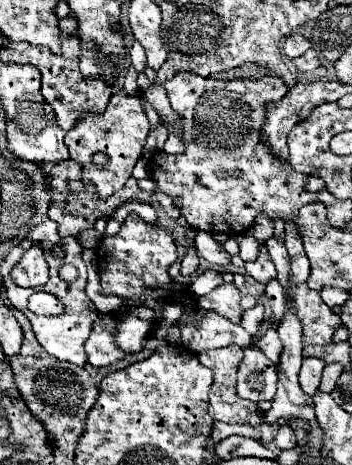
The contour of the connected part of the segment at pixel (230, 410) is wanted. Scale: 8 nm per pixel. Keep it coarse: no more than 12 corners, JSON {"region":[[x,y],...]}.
{"region":[[243,349],[199,353],[213,369],[209,413],[225,423],[261,427],[261,443],[275,439],[257,403],[235,391]]}

